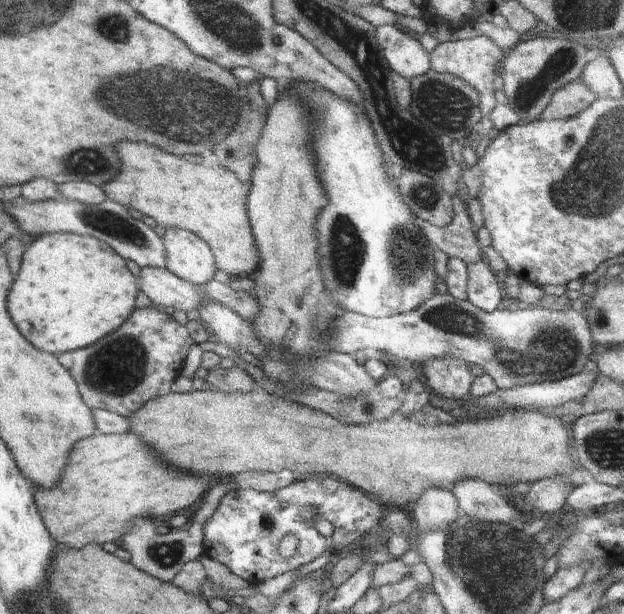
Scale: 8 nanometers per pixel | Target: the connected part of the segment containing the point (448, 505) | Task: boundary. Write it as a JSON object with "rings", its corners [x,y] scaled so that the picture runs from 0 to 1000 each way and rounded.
{"rings":[[[683,795],[662,819],[670,855],[667,863],[676,866],[728,850],[736,827],[724,800],[712,795]]]}

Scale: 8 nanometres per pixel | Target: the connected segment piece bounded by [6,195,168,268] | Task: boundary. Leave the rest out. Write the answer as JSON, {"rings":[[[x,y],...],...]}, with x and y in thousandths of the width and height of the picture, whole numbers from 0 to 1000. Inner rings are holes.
{"rings":[[[34,319],[10,329],[13,345],[26,355],[38,378],[61,383],[67,379],[122,379],[144,383],[175,397],[196,420],[218,427],[228,435],[269,436],[266,407],[260,388],[250,384],[228,358],[221,358],[205,347],[199,334],[183,326],[170,324],[157,332],[131,332],[103,319],[90,319],[71,329],[45,329]]]}

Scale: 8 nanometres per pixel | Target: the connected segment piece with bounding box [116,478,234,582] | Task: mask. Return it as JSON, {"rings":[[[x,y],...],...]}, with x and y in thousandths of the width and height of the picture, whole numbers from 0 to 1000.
{"rings":[[[356,779],[353,785],[343,788],[337,801],[327,805],[327,821],[314,832],[314,837],[304,844],[304,850],[293,860],[258,860],[248,844],[221,844],[208,857],[208,863],[189,876],[189,891],[208,901],[208,915],[223,925],[228,932],[245,938],[247,941],[277,948],[282,935],[292,928],[298,915],[314,912],[329,899],[327,857],[329,850],[340,840],[353,811],[369,801],[375,785],[370,780]]]}

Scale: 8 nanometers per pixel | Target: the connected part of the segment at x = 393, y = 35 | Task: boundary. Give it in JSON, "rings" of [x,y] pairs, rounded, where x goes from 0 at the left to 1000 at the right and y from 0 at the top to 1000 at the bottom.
{"rings":[[[631,41],[606,42],[603,65],[628,117],[659,129],[691,112],[689,83]]]}

